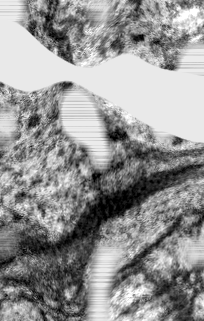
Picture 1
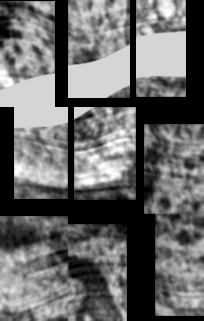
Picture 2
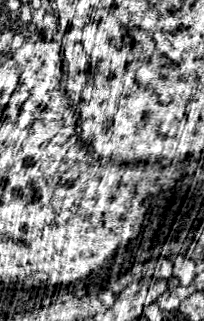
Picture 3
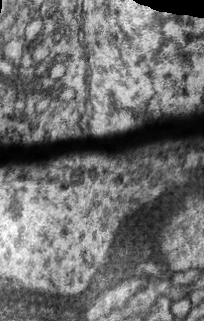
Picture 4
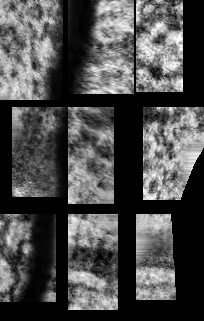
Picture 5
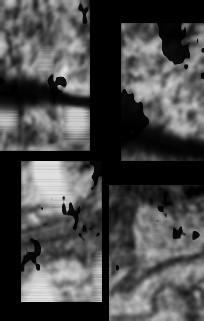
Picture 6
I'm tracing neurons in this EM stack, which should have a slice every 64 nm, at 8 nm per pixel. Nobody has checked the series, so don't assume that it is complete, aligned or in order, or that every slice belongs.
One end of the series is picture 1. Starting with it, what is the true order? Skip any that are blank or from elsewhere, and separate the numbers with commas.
1, 6, 2, 4, 5, 3

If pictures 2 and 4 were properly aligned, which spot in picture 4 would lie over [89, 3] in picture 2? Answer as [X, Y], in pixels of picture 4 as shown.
[132, 50]

